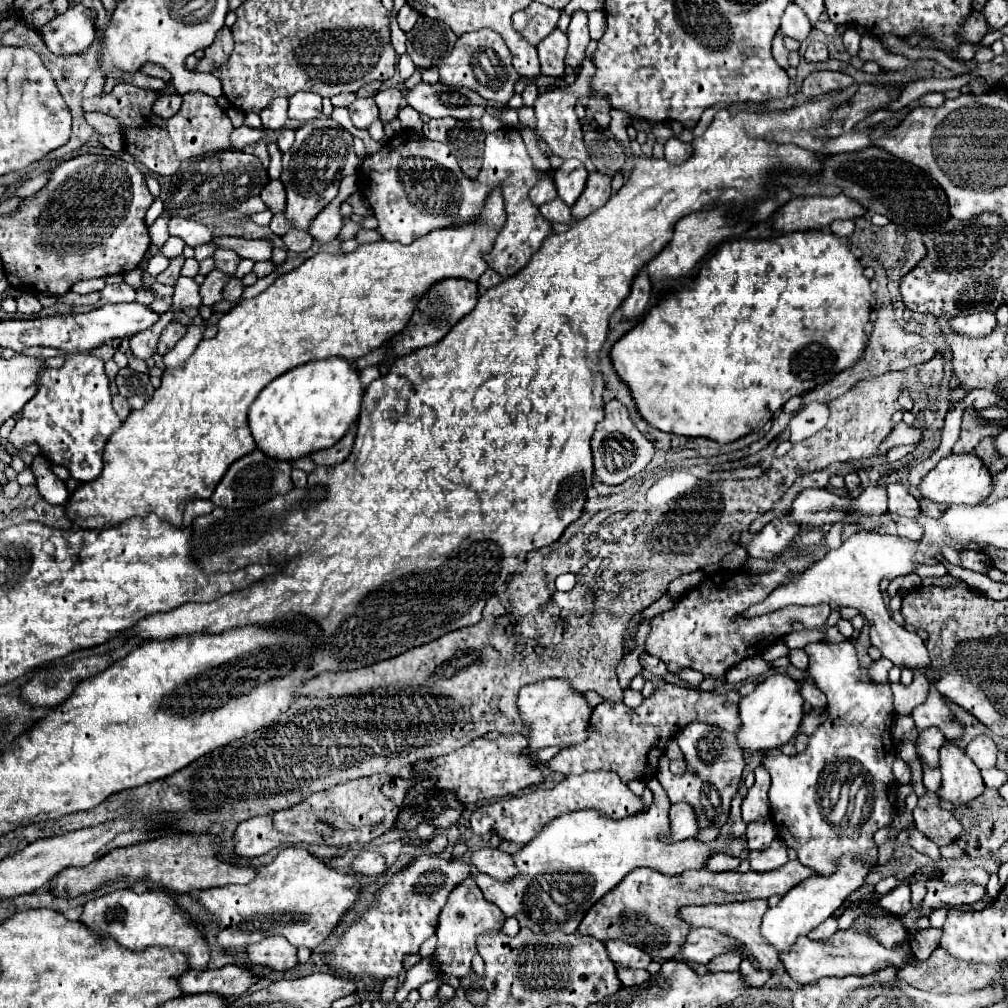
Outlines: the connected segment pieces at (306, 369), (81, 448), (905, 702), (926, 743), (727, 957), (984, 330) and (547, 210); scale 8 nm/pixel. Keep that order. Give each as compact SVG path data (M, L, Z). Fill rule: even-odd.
M347 359L311 361L273 379L251 403L247 423L259 451L275 459L295 461L313 451L333 447L357 421L363 401L359 373Z
M69 353L59 369L45 369L37 395L23 407L7 441L15 447L37 443L41 455L55 465L69 469L77 481L93 481L103 469L103 447L111 433L121 427L121 419L111 407L109 379L103 361L87 353Z
M915 673L911 685L895 683L891 685L893 697L895 697L895 711L899 715L909 715L917 705L921 705L929 693L929 683L921 673Z
M929 727L929 729L925 729L925 731L919 735L919 739L917 739L917 743L915 743L917 757L919 757L925 765L929 765L929 767L939 767L937 755L939 755L939 749L941 749L943 745L945 745L945 737L943 737L941 729Z
M729 951L729 953L723 953L723 955L715 957L707 965L707 969L713 971L713 973L717 973L717 971L735 971L735 969L739 969L739 963L741 963L739 953L737 951Z
M975 313L967 317L955 317L949 321L949 327L965 337L985 337L995 329L995 313Z
M559 197L553 199L553 201L549 201L549 203L545 203L545 205L541 205L539 209L541 209L543 217L547 221L551 221L551 223L571 223L573 221L571 209Z

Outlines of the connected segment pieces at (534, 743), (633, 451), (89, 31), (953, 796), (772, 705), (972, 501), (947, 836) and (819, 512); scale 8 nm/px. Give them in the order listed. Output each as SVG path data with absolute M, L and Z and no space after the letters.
M545 679L535 685L527 685L519 693L521 719L529 725L529 753L535 753L549 745L561 743L583 743L589 731L589 715L593 707L587 703L585 695L575 691L565 679Z
M611 399L605 405L605 419L597 425L595 435L591 439L591 453L595 475L607 485L619 485L647 467L647 463L653 459L655 447L637 431L637 427L629 419L627 409L617 399Z
M73 5L41 29L41 39L55 55L75 55L85 51L95 39L93 13L85 5Z
M947 743L941 749L941 773L941 799L947 799L951 803L967 803L985 791L985 783L981 779L979 769L965 755L965 751L953 743Z
M773 673L765 681L757 683L755 691L743 697L739 703L739 713L743 721L743 727L737 733L739 745L751 751L759 751L759 749L767 751L795 739L803 717L803 703L805 703L799 689L801 689L799 681L795 681L791 675L785 673Z
M951 453L927 473L919 491L925 499L949 505L977 505L993 491L993 475L987 465L973 453Z
M927 793L919 799L919 805L915 809L915 823L917 829L937 845L953 843L963 829L951 811L939 807L937 793Z
M805 489L793 501L791 513L793 521L805 527L823 527L825 523L839 523L843 515L853 509L853 497L835 495L827 489Z

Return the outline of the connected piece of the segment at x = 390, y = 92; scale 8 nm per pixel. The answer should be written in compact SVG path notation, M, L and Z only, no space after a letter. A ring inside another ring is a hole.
M397 87L379 91L375 95L375 101L379 105L379 119L381 121L391 121L397 117L399 113L399 105L401 105L401 91Z

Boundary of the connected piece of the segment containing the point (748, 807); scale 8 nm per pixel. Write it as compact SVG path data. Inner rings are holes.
M757 767L755 785L747 791L743 799L743 821L751 823L769 815L769 773L763 767Z

